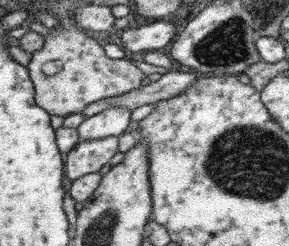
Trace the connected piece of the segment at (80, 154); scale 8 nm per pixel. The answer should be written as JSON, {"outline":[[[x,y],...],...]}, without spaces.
{"outline":[[[118,136],[95,140],[78,140],[75,146],[63,155],[64,182],[70,184],[86,174],[97,172],[117,152]]]}

